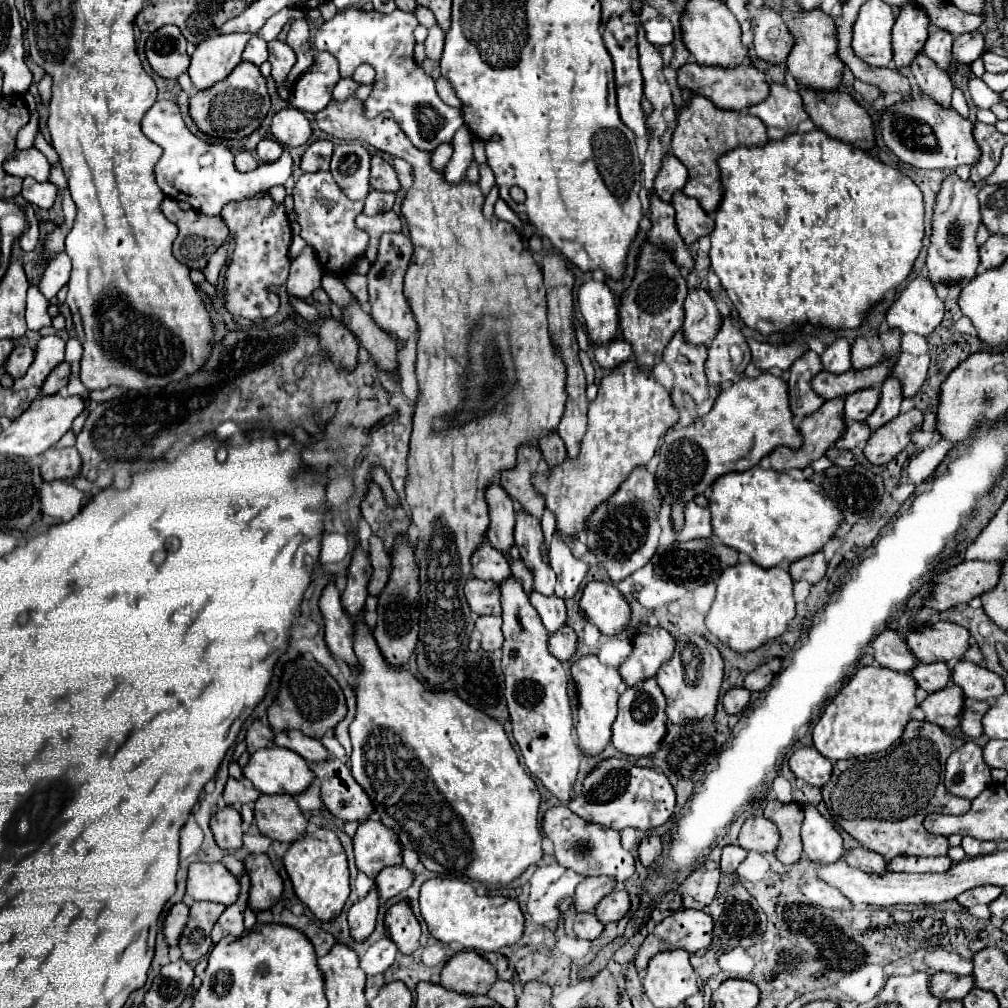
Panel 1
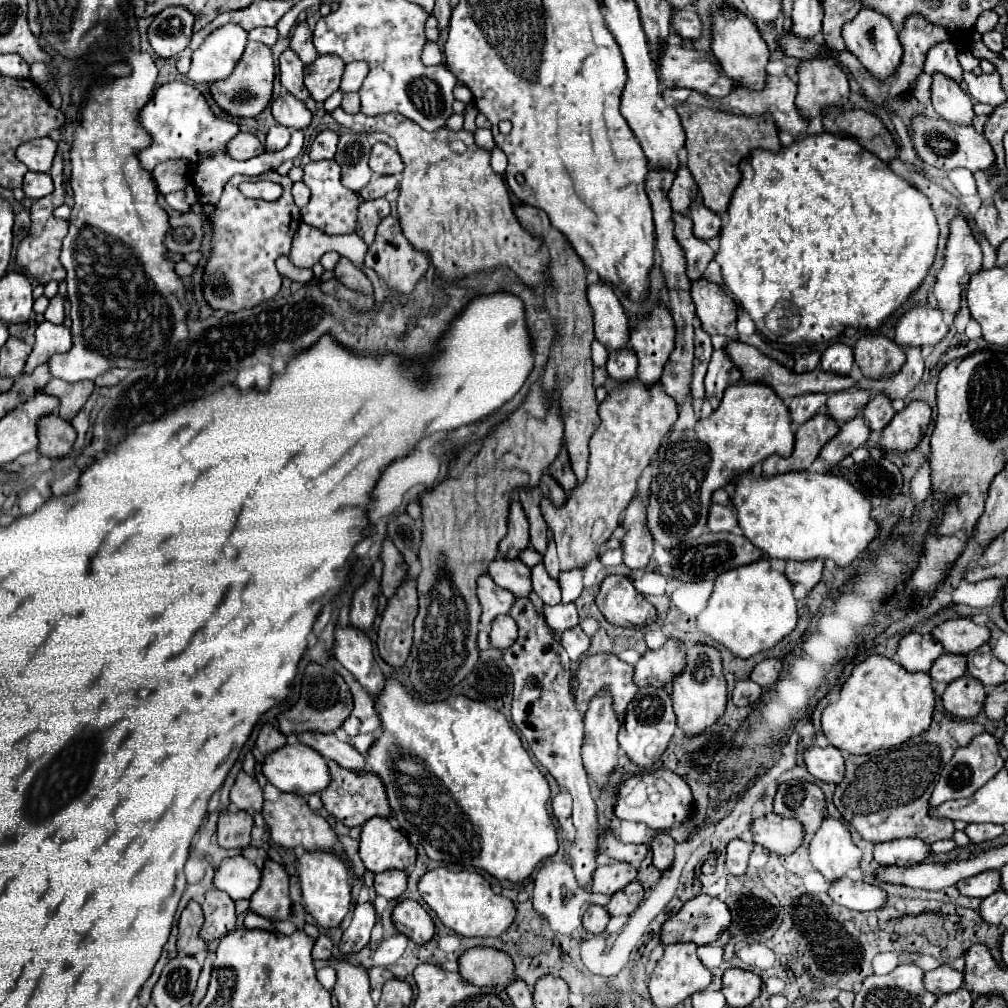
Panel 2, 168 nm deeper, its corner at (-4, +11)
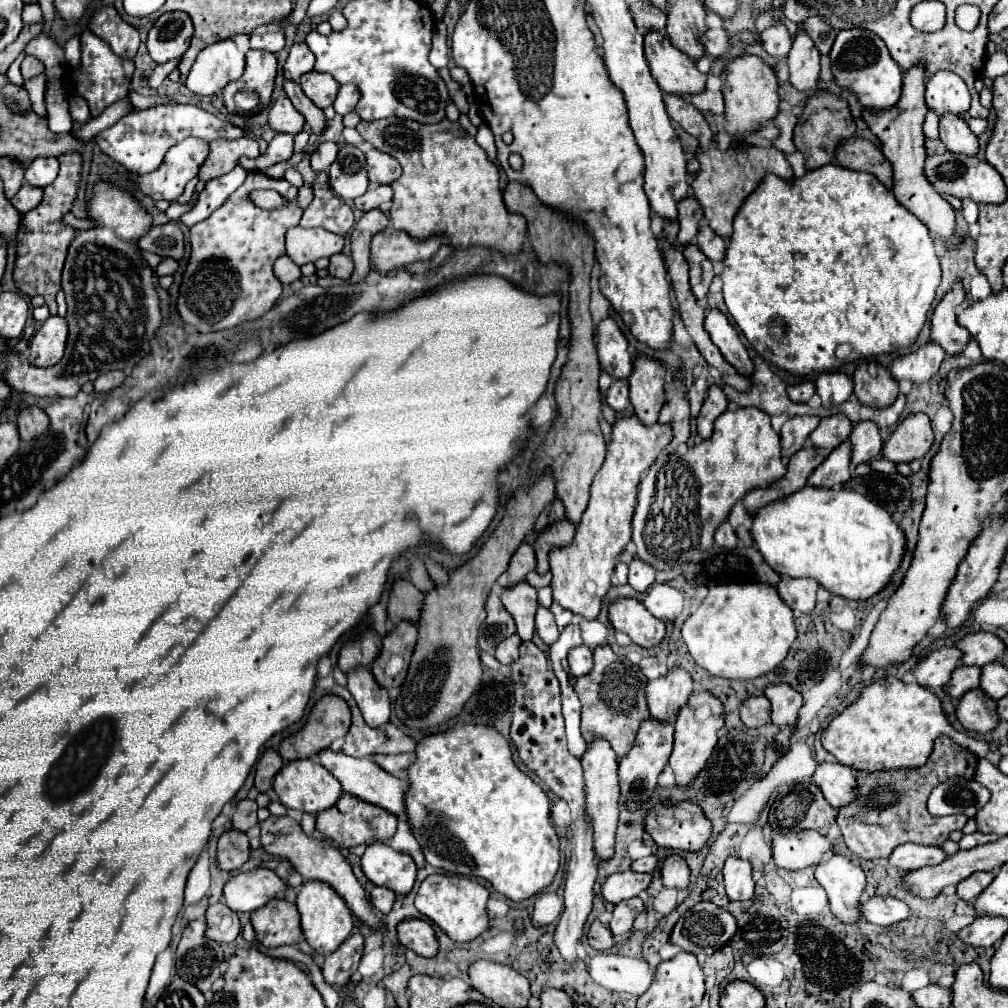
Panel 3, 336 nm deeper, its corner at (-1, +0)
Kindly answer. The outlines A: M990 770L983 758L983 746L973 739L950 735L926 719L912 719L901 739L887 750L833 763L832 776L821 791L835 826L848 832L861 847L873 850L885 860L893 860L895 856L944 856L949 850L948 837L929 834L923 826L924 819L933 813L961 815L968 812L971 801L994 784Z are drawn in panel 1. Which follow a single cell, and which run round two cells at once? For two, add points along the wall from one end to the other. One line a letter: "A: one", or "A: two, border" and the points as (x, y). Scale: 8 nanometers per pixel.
A: two, border (967, 741), (946, 759), (942, 783), (952, 795), (958, 795), (971, 800)

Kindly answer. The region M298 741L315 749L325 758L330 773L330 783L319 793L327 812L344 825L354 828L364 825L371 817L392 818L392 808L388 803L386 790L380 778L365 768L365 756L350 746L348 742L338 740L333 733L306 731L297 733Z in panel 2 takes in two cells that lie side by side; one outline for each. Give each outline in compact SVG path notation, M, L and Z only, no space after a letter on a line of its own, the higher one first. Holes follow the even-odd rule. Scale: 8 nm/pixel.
M306 731L297 733L298 741L315 749L325 760L335 761L342 768L350 769L351 772L363 774L365 768L365 756L350 746L348 742L338 740L333 733L320 733L319 731Z
M326 760L326 764L331 779L319 795L330 815L350 828L364 825L371 817L392 818L393 811L388 803L384 784L375 773L371 773L370 770L363 774L351 772L350 769L342 768L339 763L331 760Z

